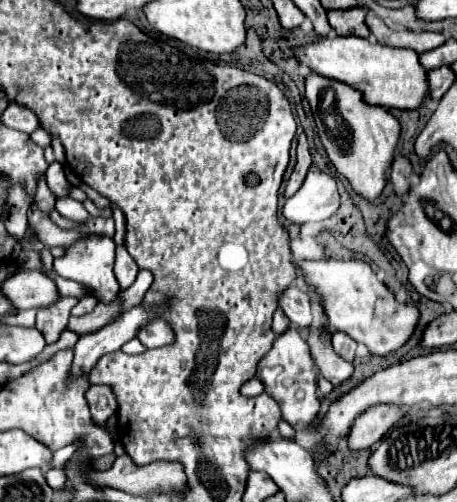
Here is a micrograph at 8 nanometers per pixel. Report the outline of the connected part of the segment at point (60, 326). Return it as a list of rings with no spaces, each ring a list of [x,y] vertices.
[[[61,297],[49,307],[41,307],[37,311],[37,329],[43,333],[47,343],[55,343],[61,335],[61,331],[67,327],[69,313],[73,305],[77,303],[75,297]]]

